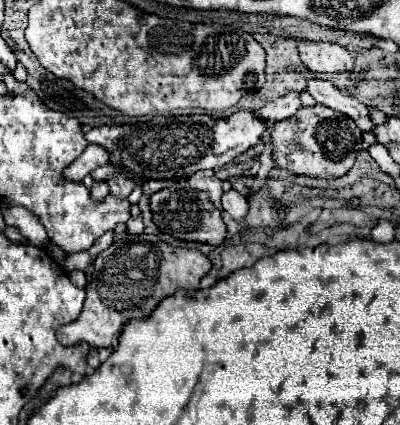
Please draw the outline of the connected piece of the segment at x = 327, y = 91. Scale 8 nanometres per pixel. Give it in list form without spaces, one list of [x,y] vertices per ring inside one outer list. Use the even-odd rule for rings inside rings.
[[[307,80],[307,92],[319,104],[325,104],[325,106],[337,110],[337,112],[343,112],[343,114],[351,116],[363,132],[373,130],[373,122],[369,120],[369,112],[365,108],[365,104],[361,104],[355,96],[343,94],[331,82],[327,82],[327,80]]]

